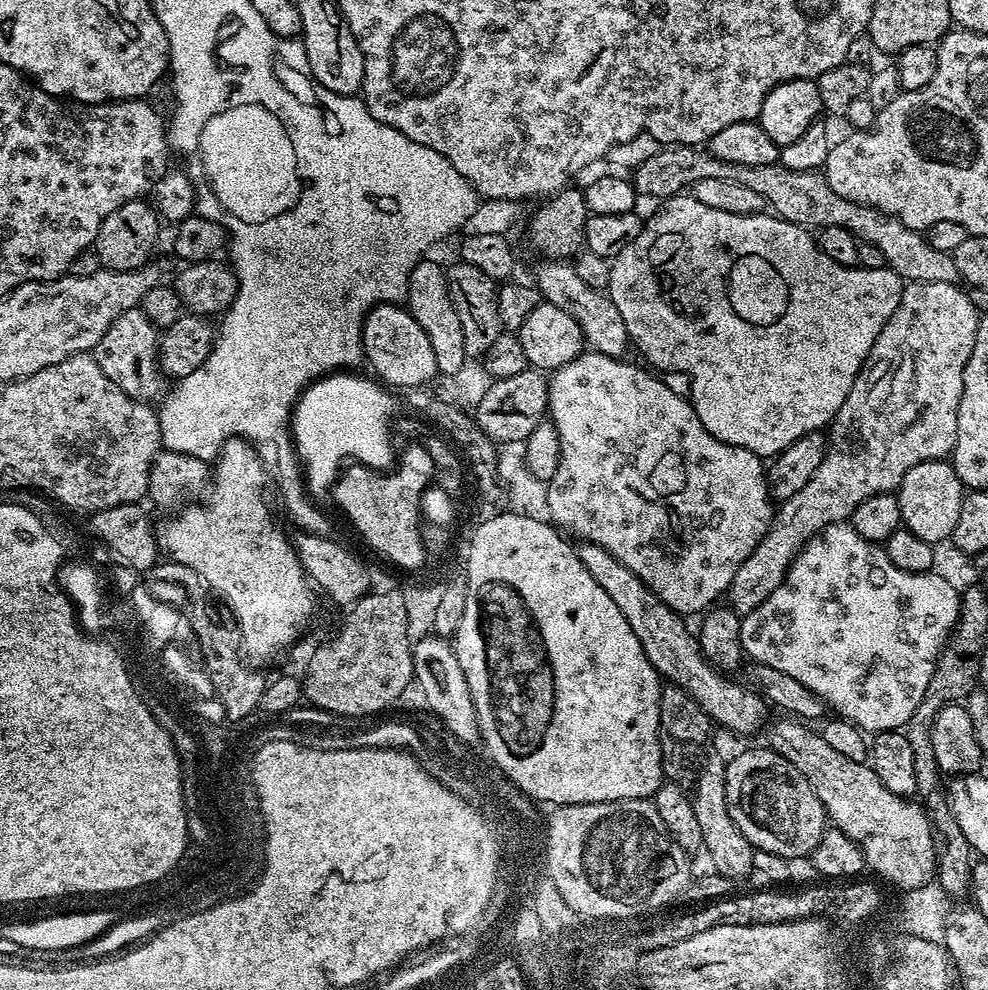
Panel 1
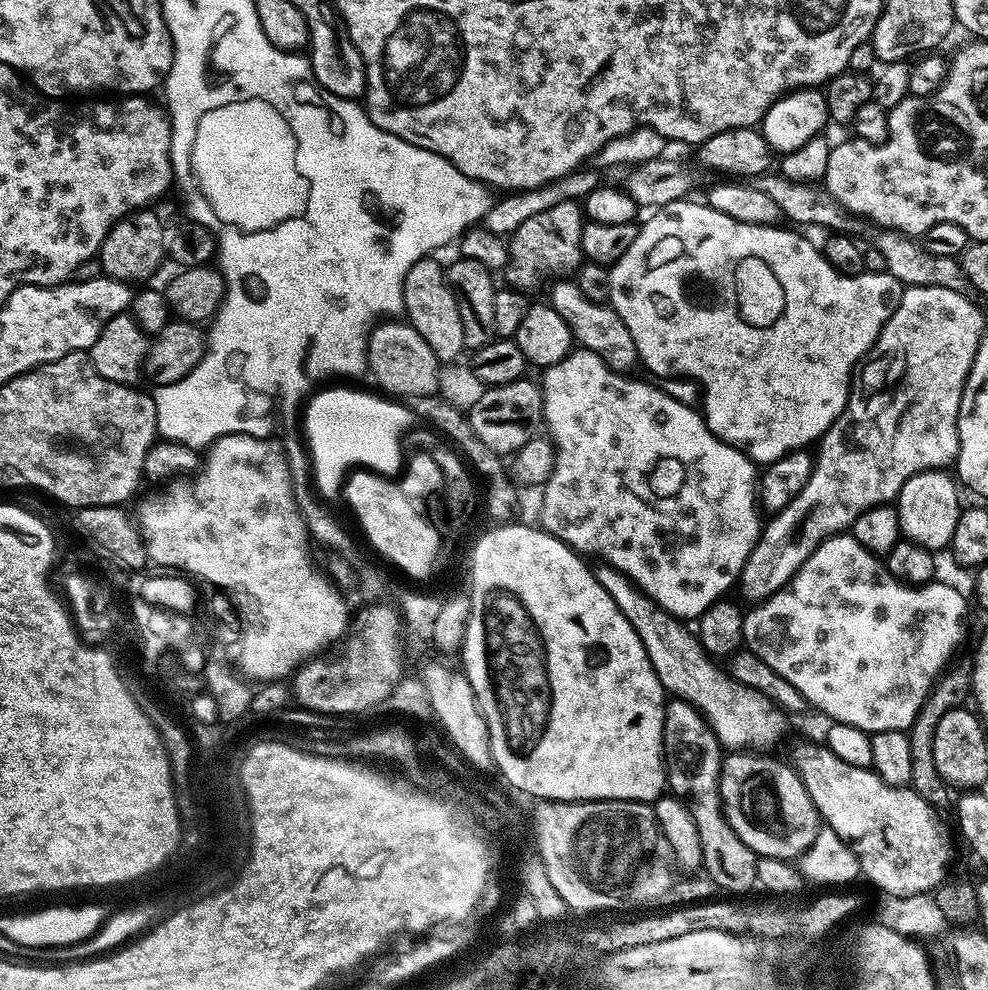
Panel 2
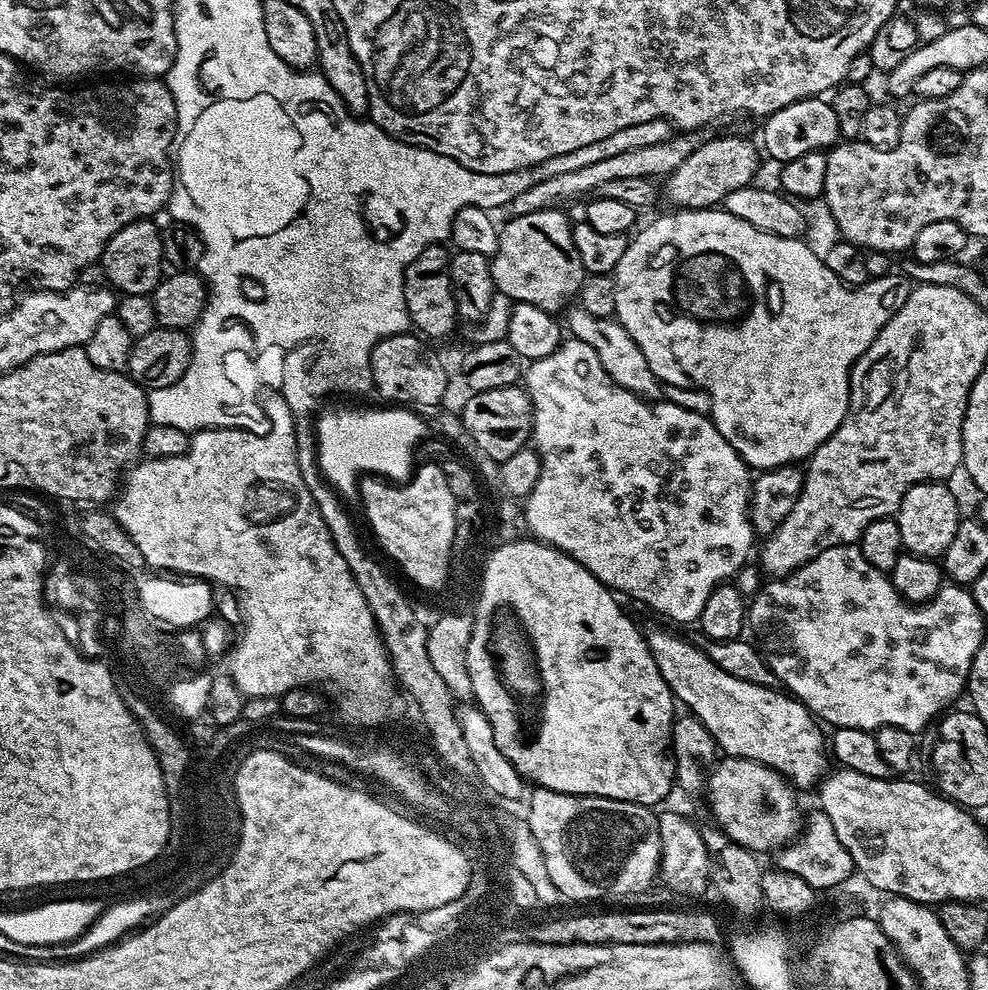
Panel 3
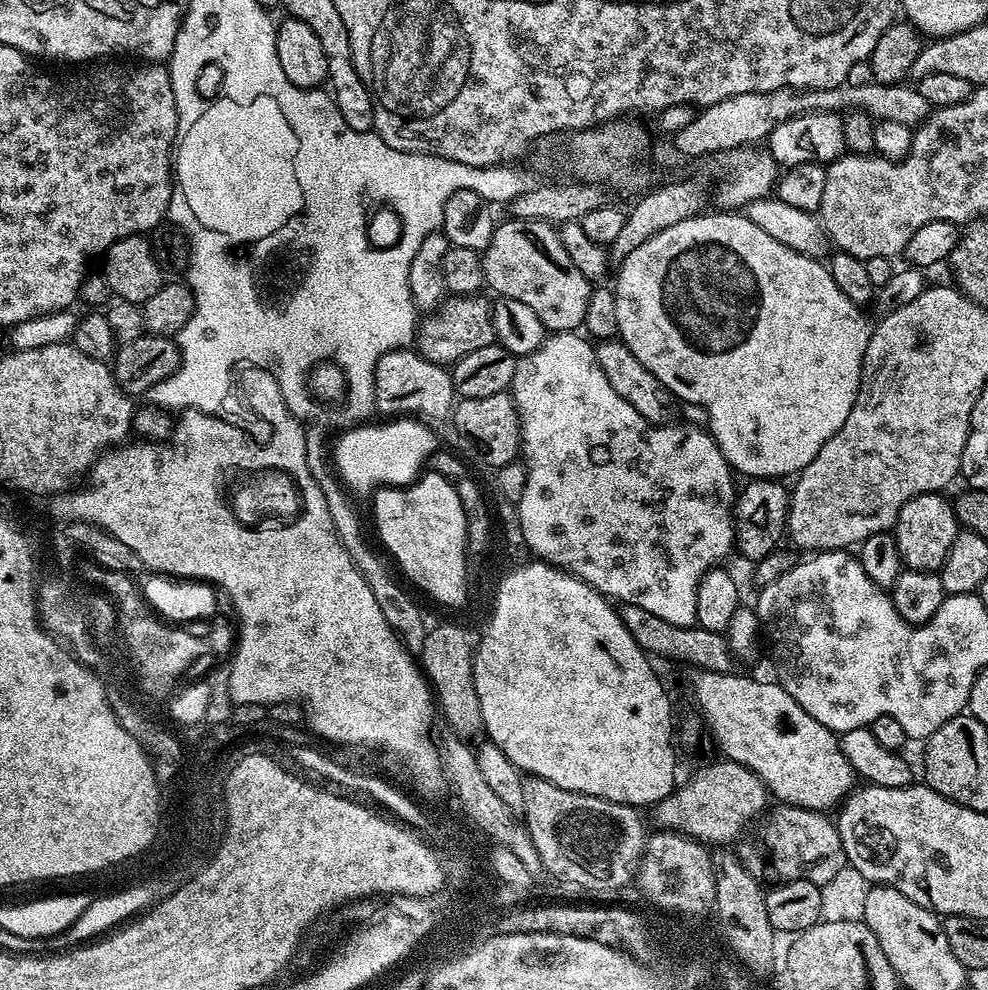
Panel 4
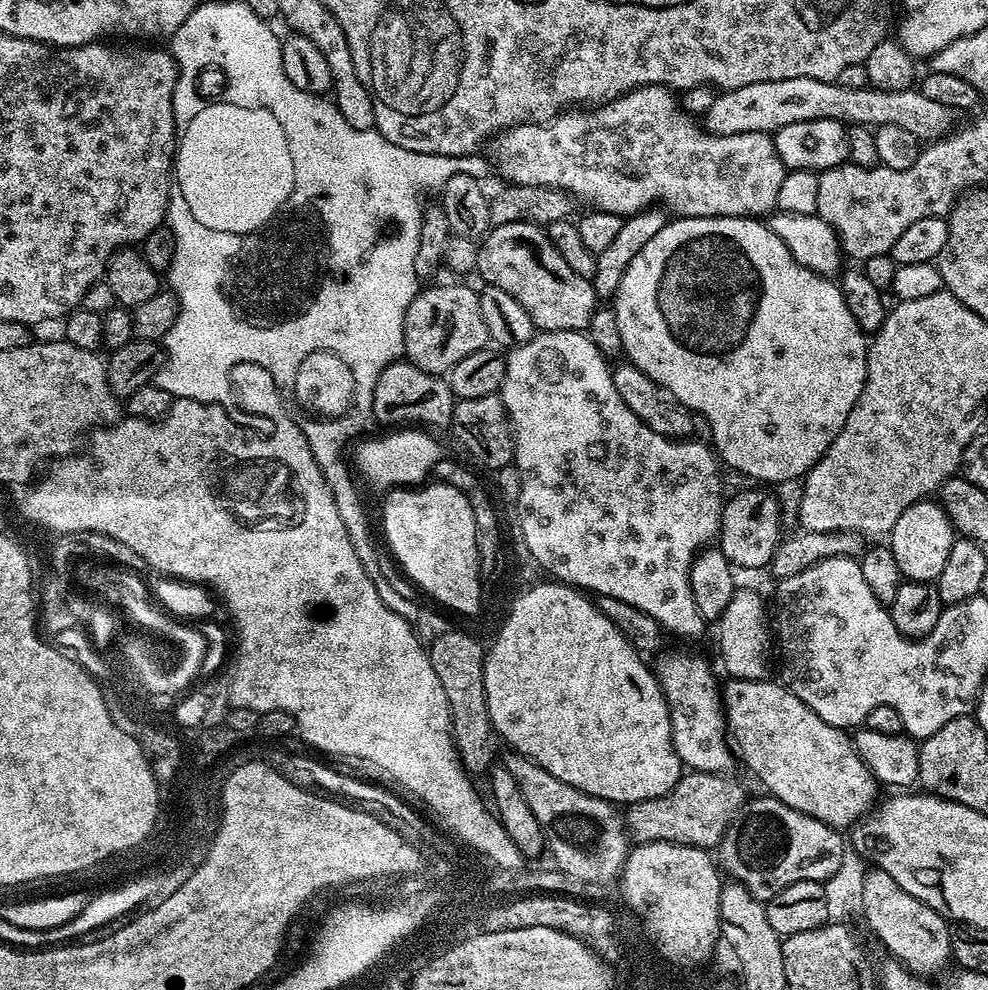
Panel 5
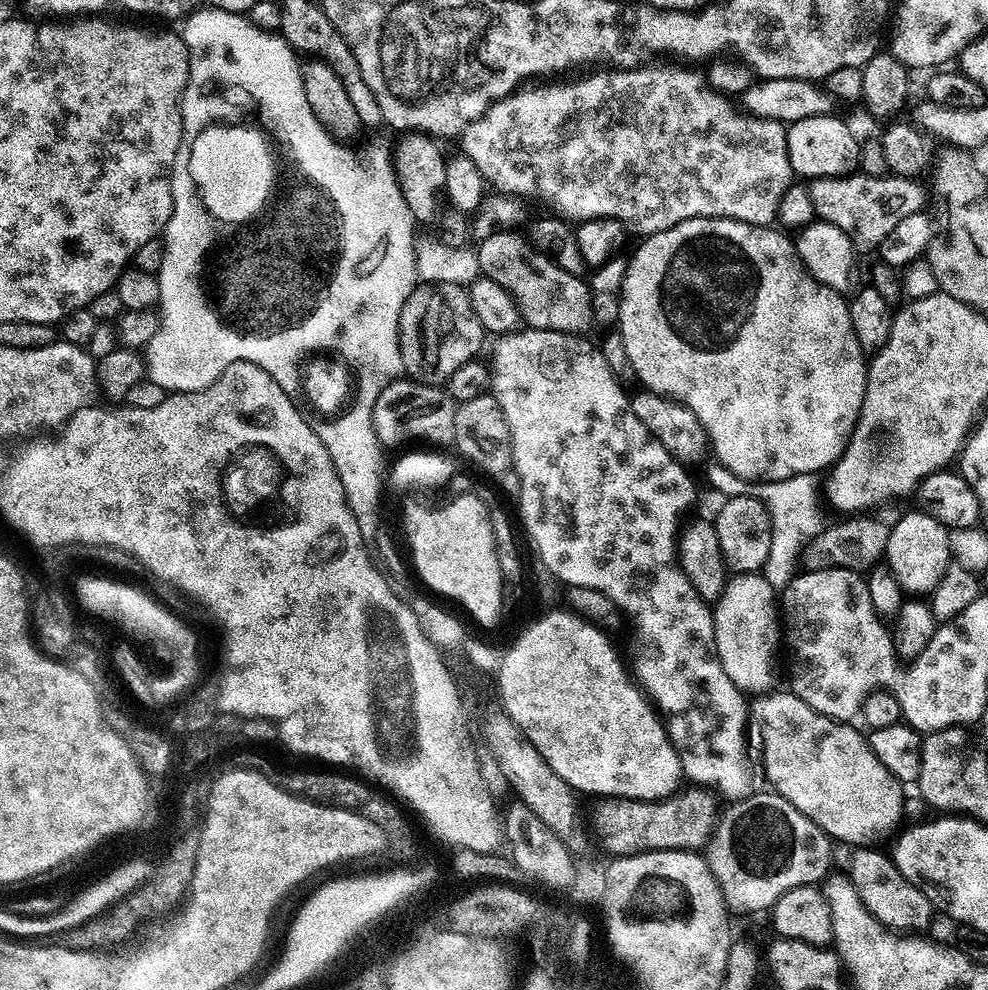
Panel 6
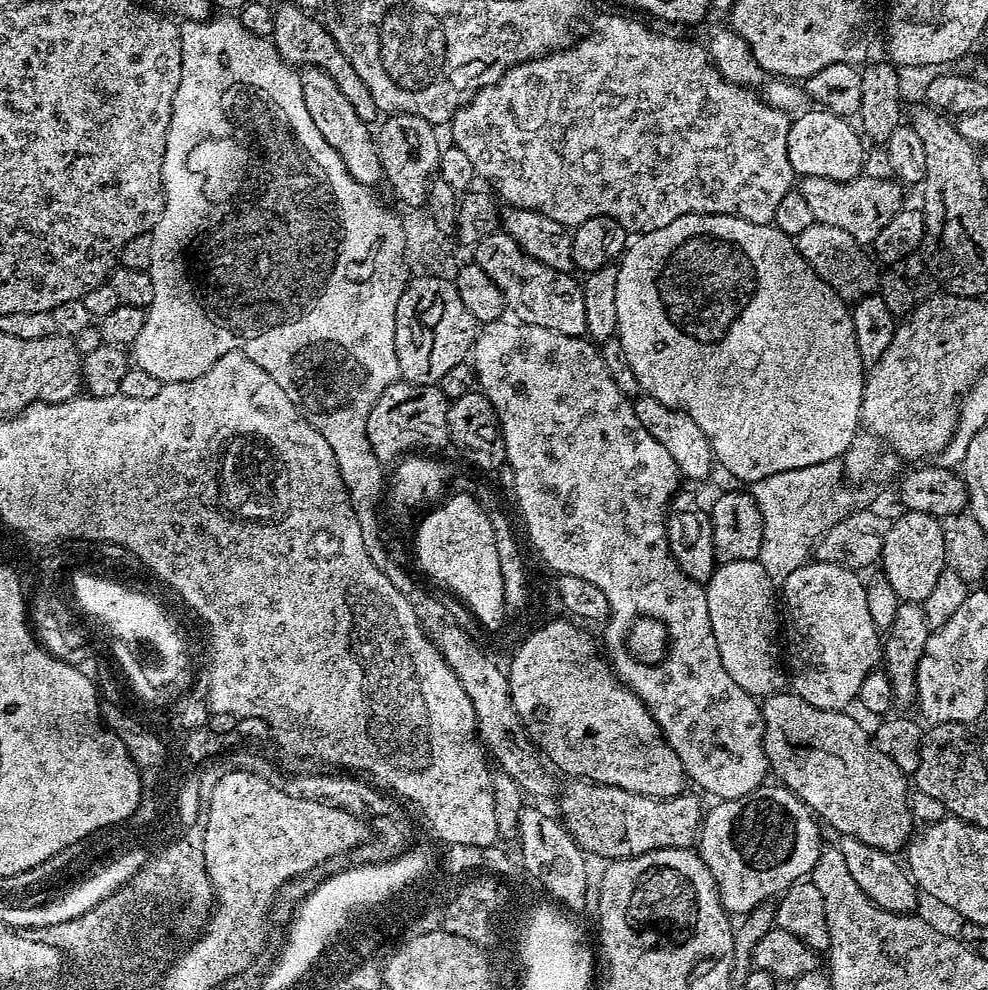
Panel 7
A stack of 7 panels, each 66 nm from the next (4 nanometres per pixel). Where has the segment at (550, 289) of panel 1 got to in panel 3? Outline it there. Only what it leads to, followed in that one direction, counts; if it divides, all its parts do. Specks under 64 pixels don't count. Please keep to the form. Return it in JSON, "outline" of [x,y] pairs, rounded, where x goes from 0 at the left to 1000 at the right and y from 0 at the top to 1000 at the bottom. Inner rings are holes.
{"outline":[[[586,309],[576,310],[573,315],[574,319],[574,334],[576,331],[579,334],[576,336],[582,342],[593,345],[601,354],[601,358],[605,358],[605,366],[609,370],[609,374],[613,374],[613,378],[617,378],[617,382],[622,388],[657,406],[669,403],[668,383],[658,374],[658,366],[654,366],[654,358],[650,358],[650,354],[646,354],[646,345],[642,345],[642,341],[638,341],[638,337],[634,337],[634,333],[628,328],[627,323],[618,319],[603,321],[601,317],[595,317]]]}

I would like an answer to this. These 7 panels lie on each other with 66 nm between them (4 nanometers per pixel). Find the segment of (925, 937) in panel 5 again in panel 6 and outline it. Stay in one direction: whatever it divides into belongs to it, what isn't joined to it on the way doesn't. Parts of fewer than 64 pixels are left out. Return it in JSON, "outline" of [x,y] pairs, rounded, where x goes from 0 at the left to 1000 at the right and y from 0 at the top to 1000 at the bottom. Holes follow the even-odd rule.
{"outline":[[[870,855],[863,861],[858,879],[859,889],[868,899],[873,913],[890,930],[910,941],[935,937],[940,933],[945,922],[943,911],[931,897],[913,884],[896,860],[893,862],[883,858],[883,855]]]}

